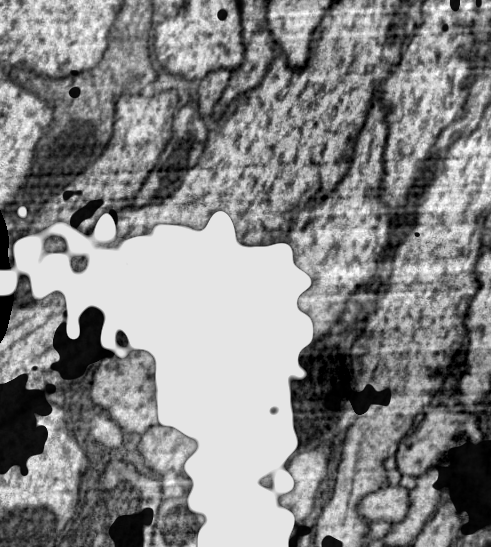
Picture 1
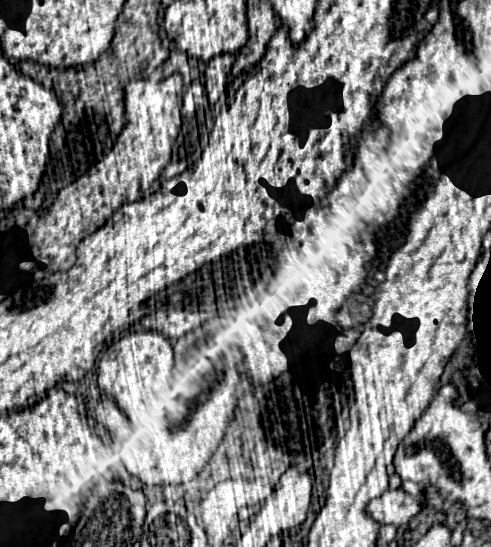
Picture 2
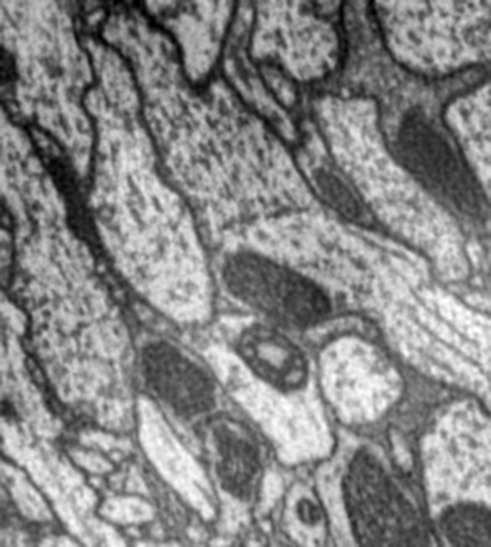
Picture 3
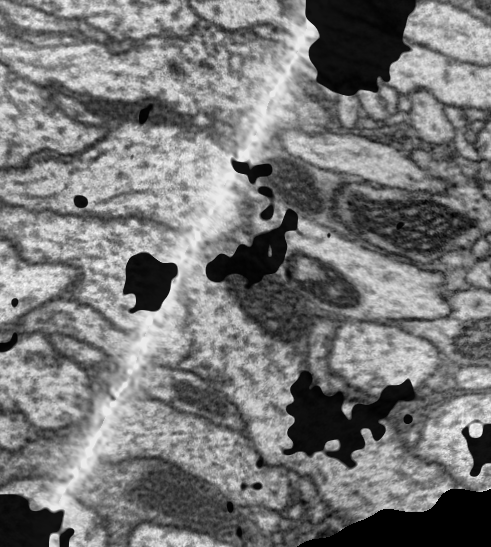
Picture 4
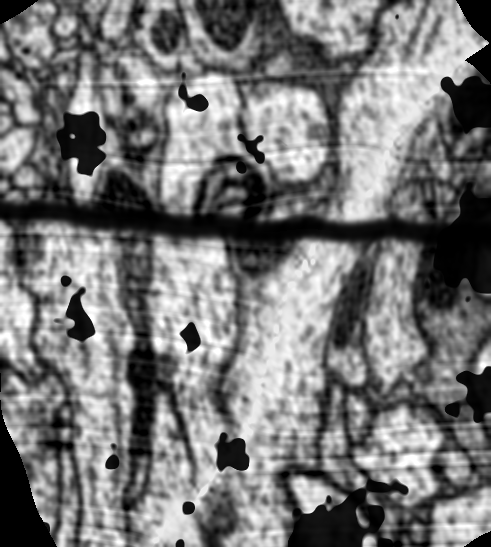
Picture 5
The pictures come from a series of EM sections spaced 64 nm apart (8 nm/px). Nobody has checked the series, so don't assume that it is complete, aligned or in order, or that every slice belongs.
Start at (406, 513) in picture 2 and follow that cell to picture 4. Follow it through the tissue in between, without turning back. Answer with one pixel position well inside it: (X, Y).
(428, 115)

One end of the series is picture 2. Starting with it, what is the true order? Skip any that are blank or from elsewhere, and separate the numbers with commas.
2, 1, 5, 3, 4

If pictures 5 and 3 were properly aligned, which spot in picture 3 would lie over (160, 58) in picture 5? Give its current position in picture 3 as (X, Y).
(292, 502)

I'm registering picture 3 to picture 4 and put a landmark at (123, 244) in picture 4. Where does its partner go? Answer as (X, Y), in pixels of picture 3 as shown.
(187, 150)

